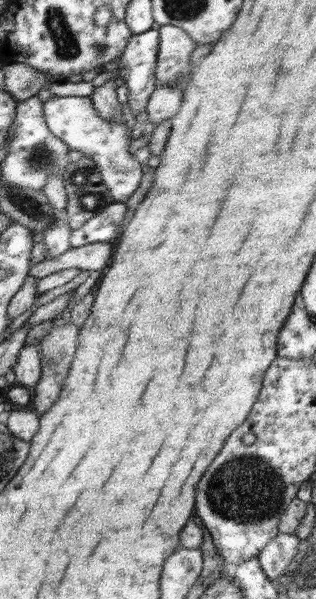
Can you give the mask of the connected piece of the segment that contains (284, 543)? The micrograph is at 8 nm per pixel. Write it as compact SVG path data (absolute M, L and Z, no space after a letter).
M280 532L257 557L261 570L269 580L279 582L279 578L286 574L288 566L297 556L300 538L293 534Z

